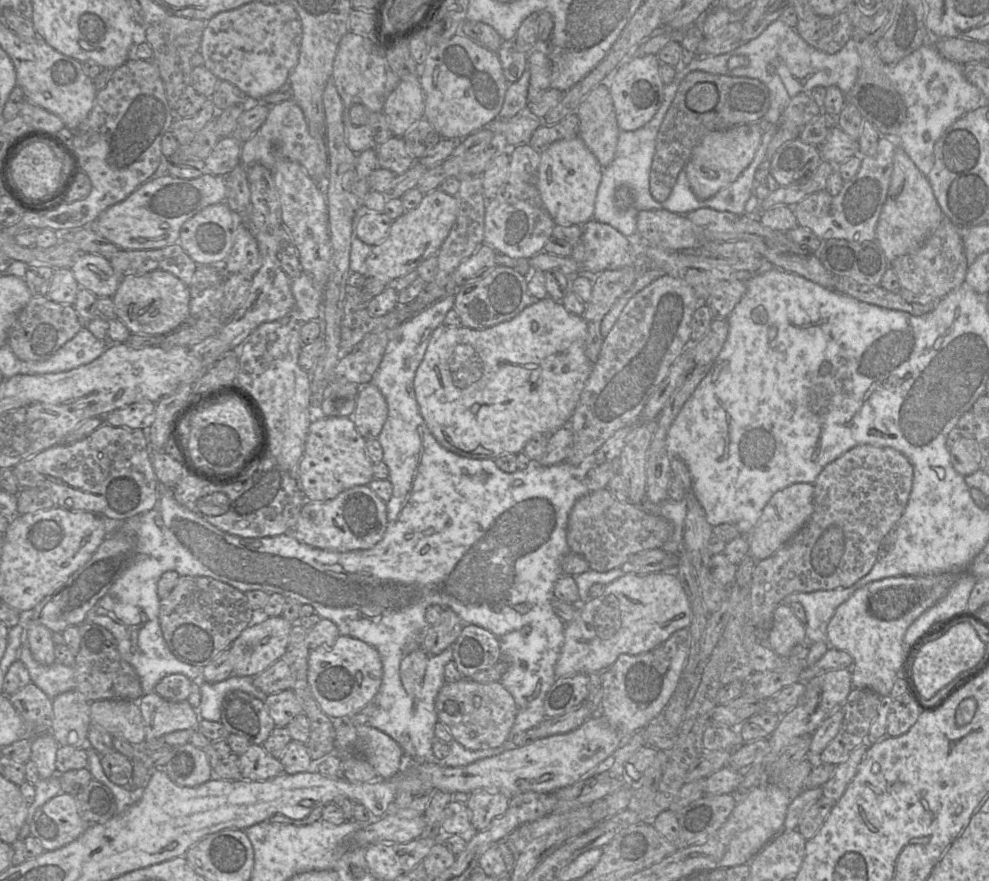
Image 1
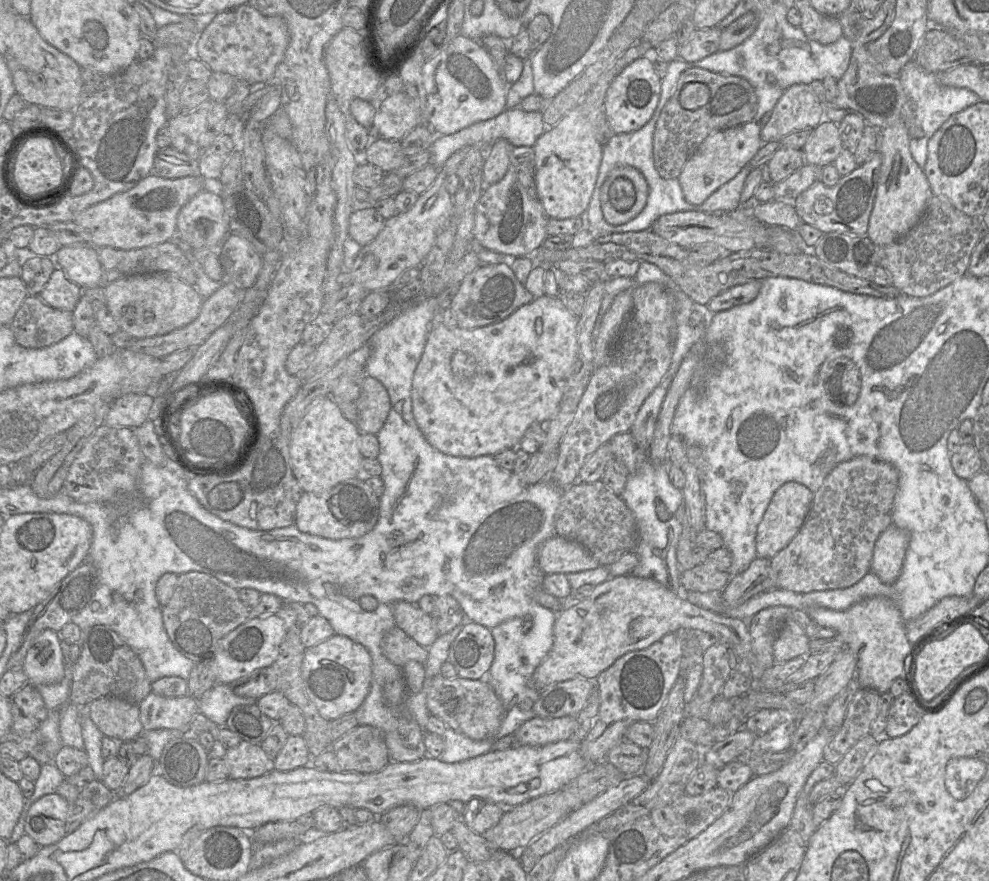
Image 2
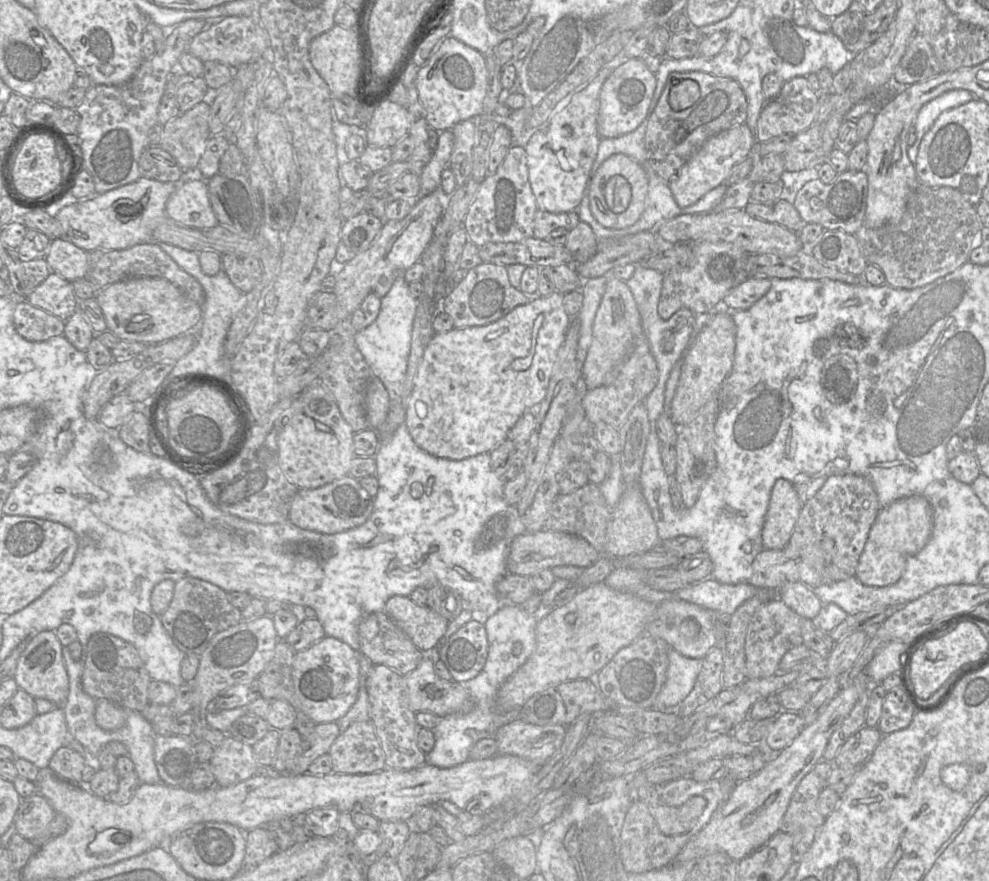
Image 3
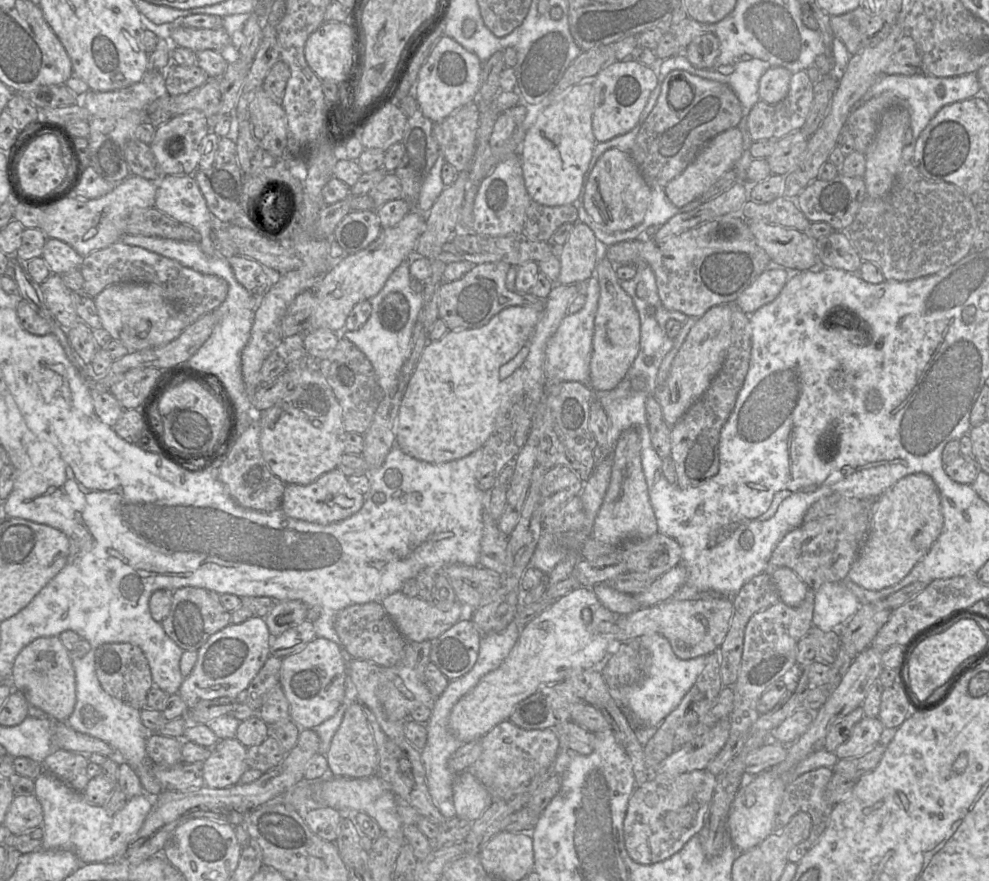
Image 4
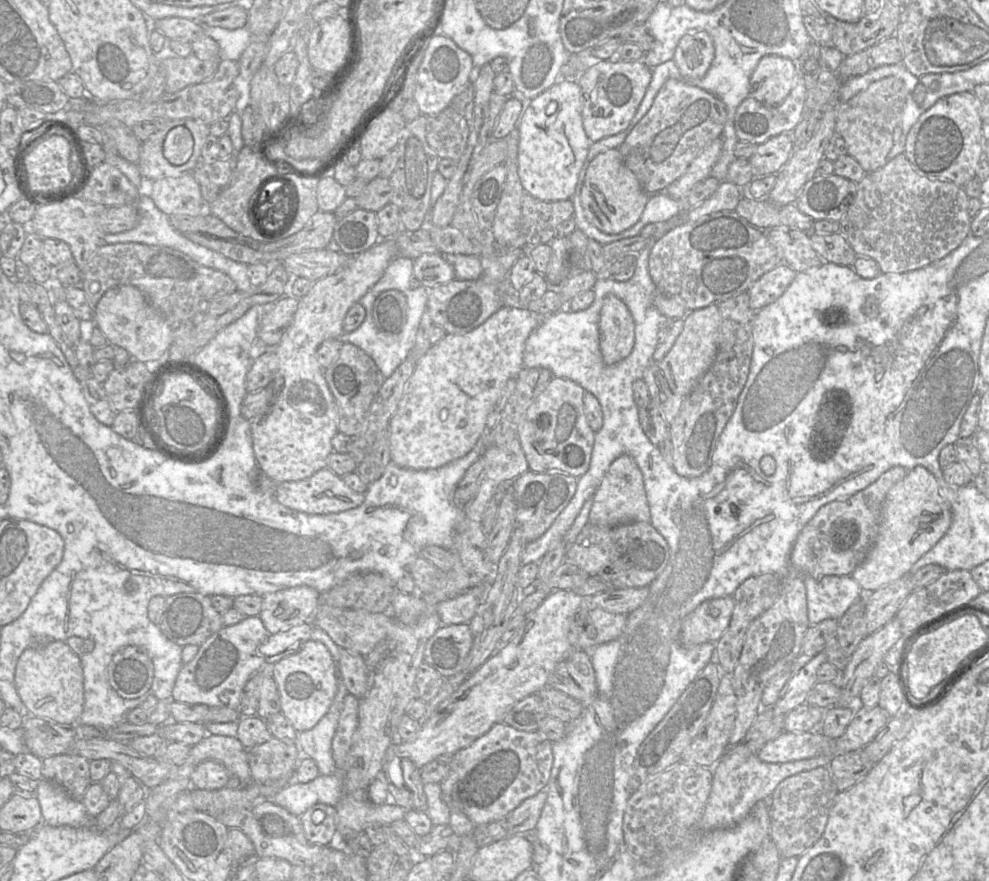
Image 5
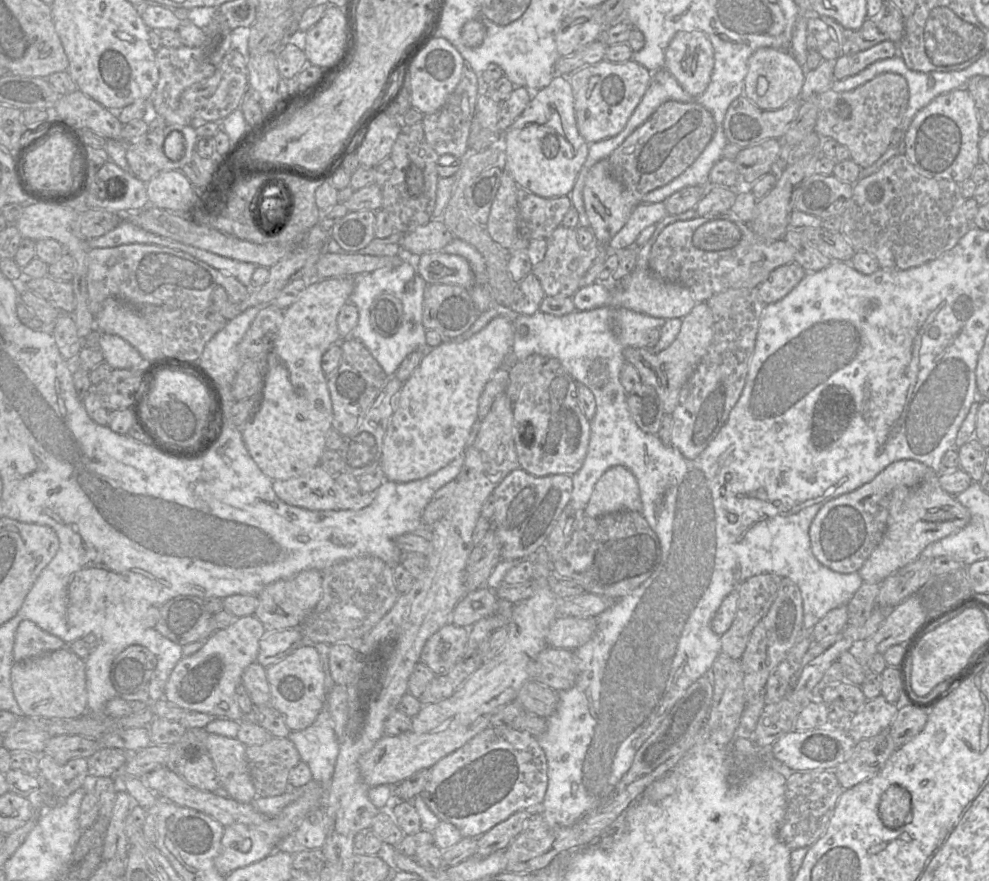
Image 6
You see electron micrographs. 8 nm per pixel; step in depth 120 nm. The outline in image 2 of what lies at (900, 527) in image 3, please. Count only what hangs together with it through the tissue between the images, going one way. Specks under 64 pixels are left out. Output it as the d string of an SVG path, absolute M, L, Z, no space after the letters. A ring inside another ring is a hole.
M888 527L875 543L871 571L886 584L895 582L902 572L908 545L909 536L904 530Z

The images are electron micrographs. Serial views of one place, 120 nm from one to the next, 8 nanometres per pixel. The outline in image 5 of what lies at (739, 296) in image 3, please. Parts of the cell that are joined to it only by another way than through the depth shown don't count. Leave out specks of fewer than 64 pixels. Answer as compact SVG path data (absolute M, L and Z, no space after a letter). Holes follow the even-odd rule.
M785 263L762 275L747 291L749 305L754 312L775 302L794 280L797 272Z

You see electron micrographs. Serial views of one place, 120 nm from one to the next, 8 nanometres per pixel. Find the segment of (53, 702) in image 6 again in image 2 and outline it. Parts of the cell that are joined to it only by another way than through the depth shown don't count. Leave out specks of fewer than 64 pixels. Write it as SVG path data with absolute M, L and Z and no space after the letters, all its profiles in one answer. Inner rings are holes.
M43 630L29 647L22 669L33 686L61 681L65 677L65 663L59 633Z

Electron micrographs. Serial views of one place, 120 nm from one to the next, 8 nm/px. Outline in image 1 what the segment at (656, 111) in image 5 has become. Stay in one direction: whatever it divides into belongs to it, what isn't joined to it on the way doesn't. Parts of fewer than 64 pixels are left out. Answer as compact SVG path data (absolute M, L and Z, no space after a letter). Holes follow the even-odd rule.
M699 70L687 74L679 84L656 138L656 149L650 170L650 192L653 198L658 202L668 199L680 171L688 163L694 148L707 134L738 125L758 123L769 107L769 90L758 79L711 74ZM700 82L714 83L719 92L717 105L705 113L695 112L686 105L687 92Z

